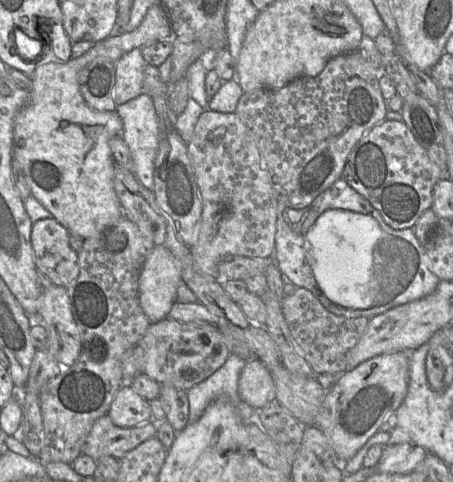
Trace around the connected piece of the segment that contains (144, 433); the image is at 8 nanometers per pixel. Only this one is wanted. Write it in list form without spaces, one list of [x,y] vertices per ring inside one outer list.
[[[105,414],[94,422],[82,453],[96,462],[103,456],[122,459],[126,453],[139,444],[156,436],[156,432],[151,421],[134,427],[122,428],[113,424],[110,417]]]

